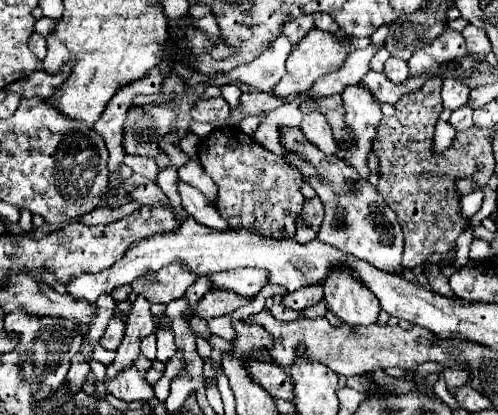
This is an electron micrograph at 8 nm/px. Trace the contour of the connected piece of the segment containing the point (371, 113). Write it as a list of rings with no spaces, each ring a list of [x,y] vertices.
[[[349,86],[341,96],[345,104],[345,126],[349,130],[349,138],[345,140],[347,146],[343,148],[341,158],[367,180],[367,156],[373,148],[373,140],[383,118],[381,106],[373,100],[371,92],[361,86]]]

